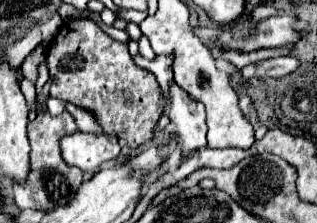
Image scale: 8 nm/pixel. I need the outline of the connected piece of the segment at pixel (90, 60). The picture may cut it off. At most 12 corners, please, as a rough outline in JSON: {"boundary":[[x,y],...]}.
{"boundary":[[93,20],[49,44],[51,98],[131,148],[165,108],[151,72]]}

